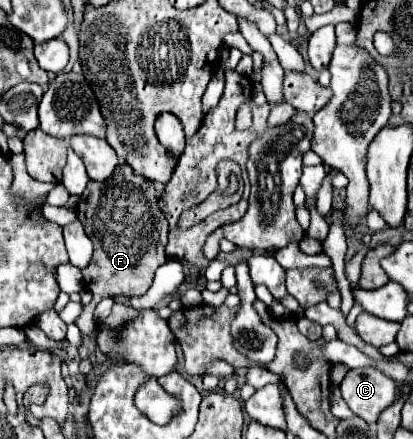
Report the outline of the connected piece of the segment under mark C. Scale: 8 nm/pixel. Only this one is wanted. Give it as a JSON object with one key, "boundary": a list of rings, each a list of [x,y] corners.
{"boundary":[[[355,368],[343,378],[341,394],[357,416],[365,422],[377,422],[379,414],[397,396],[396,383],[375,368]]]}

